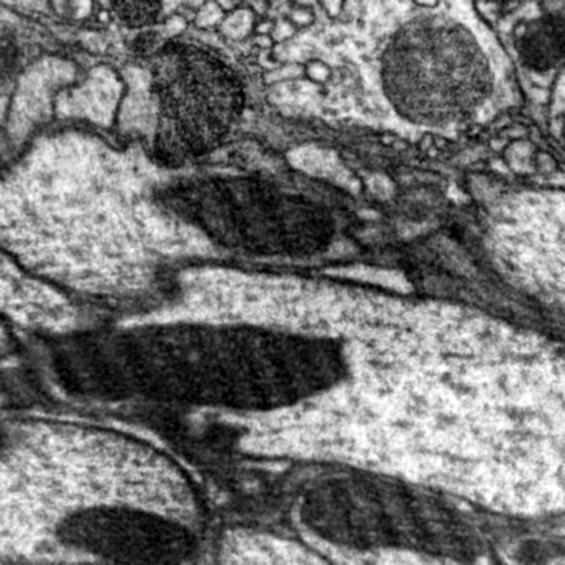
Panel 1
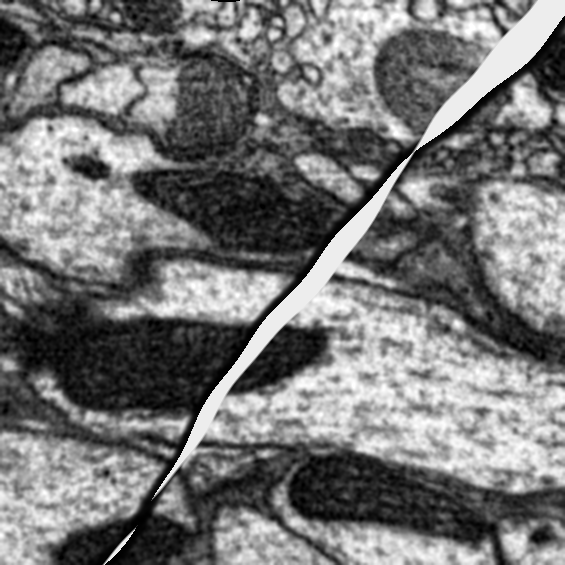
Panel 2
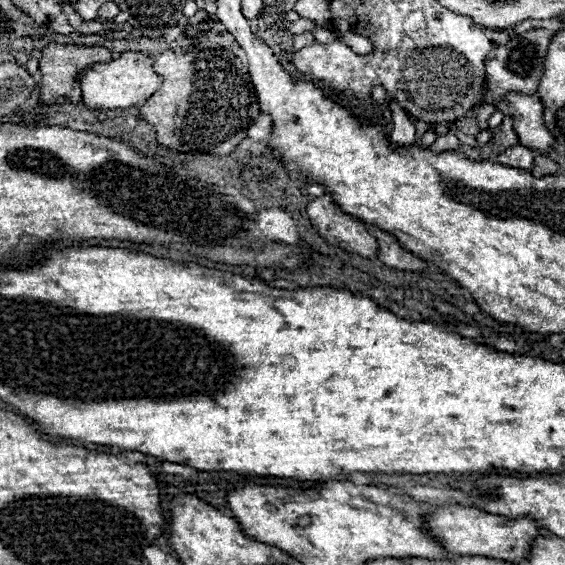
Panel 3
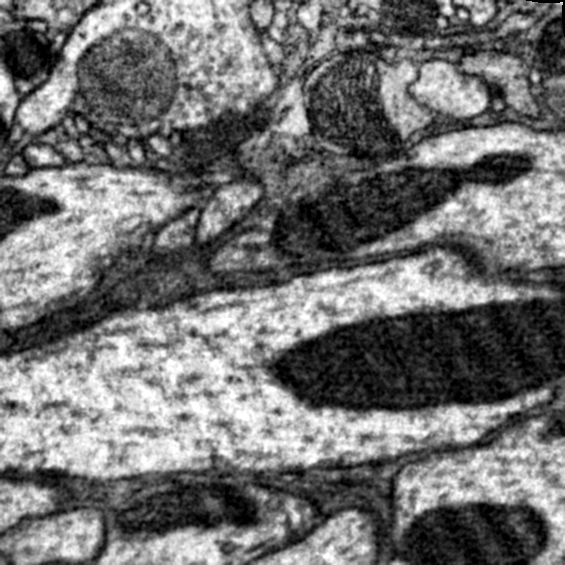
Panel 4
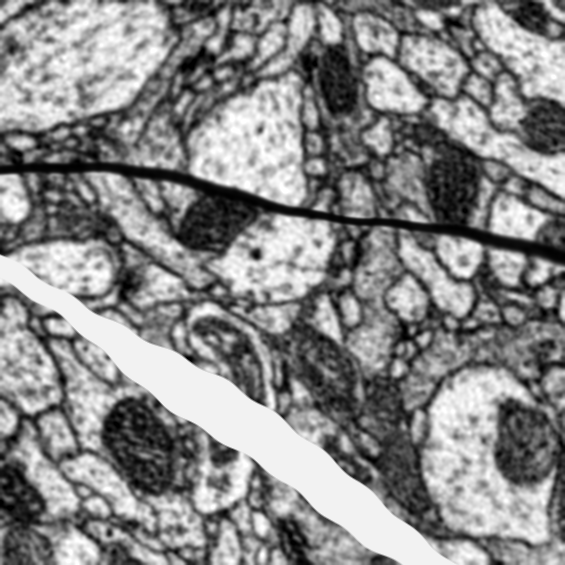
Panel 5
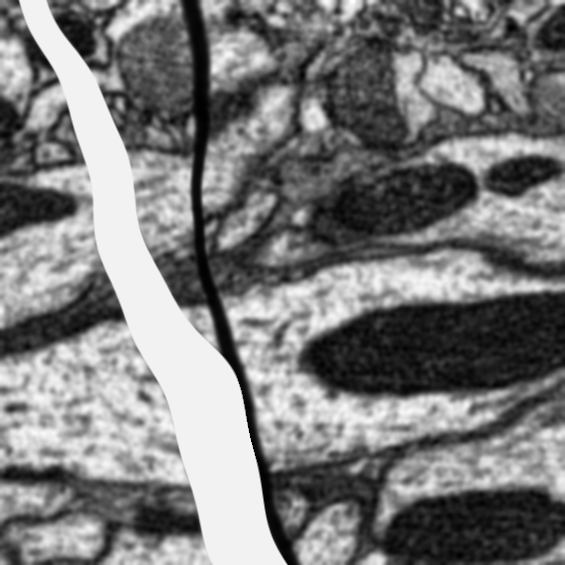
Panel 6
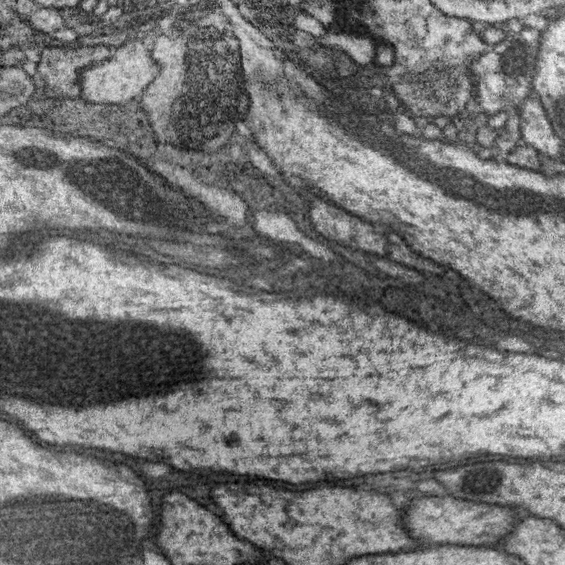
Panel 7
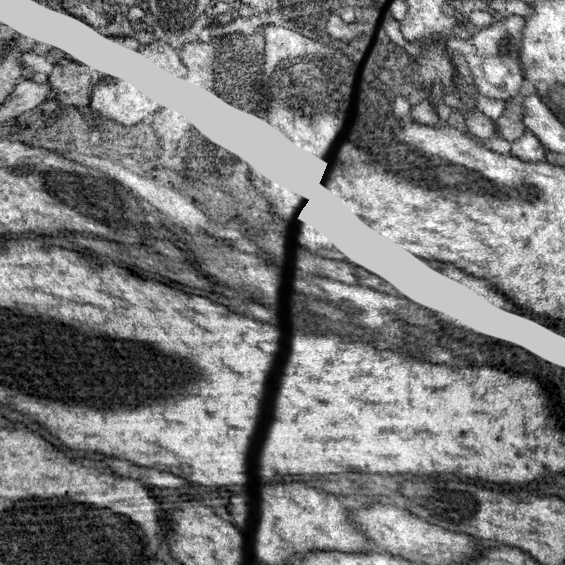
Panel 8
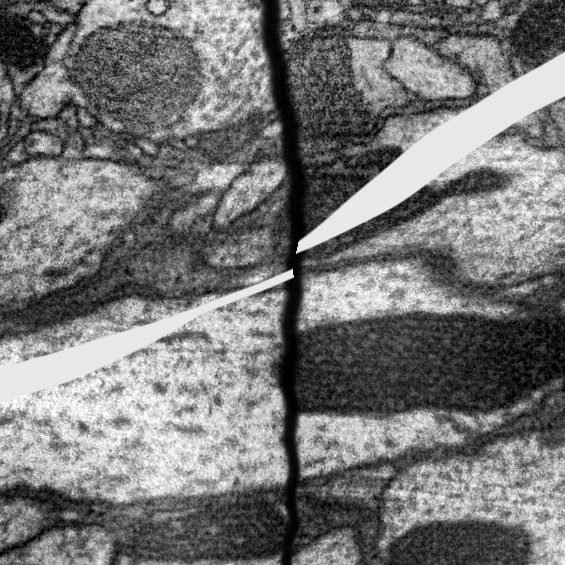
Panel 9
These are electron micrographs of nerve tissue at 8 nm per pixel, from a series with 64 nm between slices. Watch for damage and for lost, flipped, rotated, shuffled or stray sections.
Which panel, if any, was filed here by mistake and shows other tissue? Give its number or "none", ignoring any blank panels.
5

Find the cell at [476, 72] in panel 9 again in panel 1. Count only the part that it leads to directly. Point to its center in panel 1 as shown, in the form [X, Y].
[35, 101]

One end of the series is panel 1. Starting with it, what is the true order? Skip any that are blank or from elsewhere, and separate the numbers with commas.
1, 2, 9, 4, 6, 3, 7, 8

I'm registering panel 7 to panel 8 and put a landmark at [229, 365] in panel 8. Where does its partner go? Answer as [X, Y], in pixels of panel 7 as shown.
[214, 341]

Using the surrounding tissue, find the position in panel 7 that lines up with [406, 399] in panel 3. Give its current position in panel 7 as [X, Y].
[415, 401]

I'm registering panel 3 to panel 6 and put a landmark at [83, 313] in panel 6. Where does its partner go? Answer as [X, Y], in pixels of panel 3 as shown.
[467, 312]

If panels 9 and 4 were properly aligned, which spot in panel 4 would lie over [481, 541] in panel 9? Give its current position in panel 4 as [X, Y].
[486, 528]

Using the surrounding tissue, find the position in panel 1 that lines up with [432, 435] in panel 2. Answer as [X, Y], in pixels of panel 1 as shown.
[441, 448]

